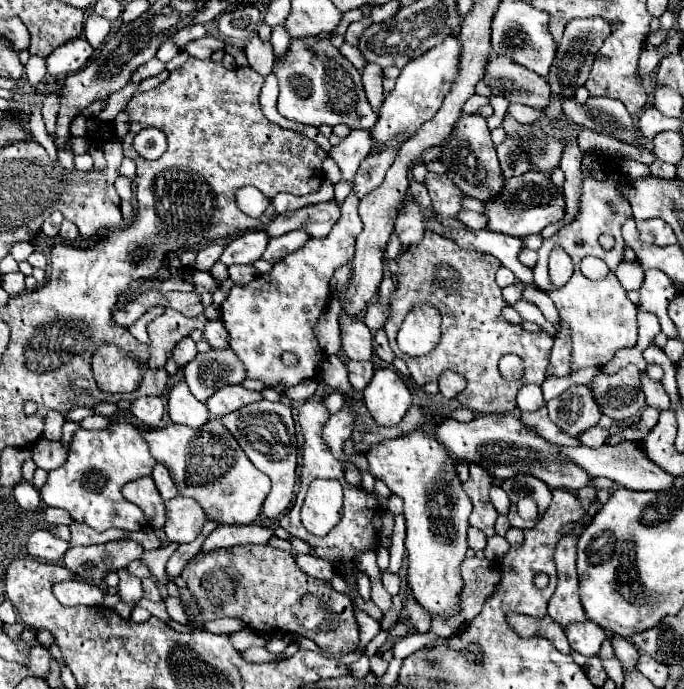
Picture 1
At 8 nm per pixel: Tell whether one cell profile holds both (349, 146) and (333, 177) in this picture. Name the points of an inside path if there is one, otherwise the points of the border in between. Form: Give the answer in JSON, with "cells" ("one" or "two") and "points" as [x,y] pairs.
{"cells":"two","points":[[330,155],[331,158],[333,158],[333,160],[335,160],[335,162],[339,165],[343,179]]}

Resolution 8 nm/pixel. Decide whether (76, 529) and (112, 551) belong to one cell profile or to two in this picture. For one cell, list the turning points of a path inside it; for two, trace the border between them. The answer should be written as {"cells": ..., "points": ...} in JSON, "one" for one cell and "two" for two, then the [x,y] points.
{"cells":"two","points":[[70,547],[83,547],[106,544],[107,542],[122,540],[126,537]]}

